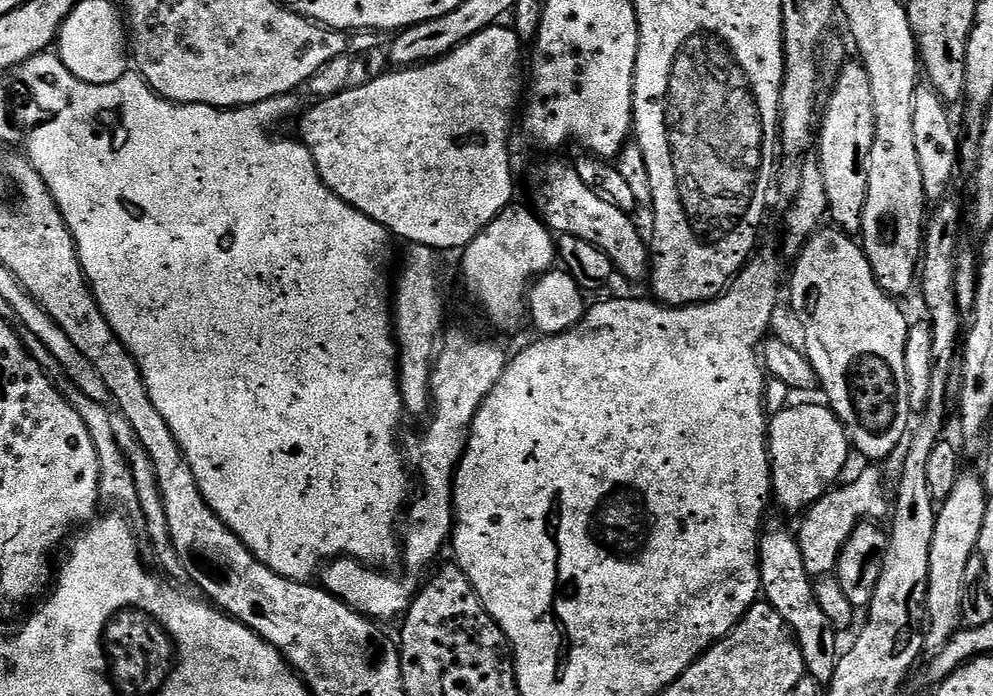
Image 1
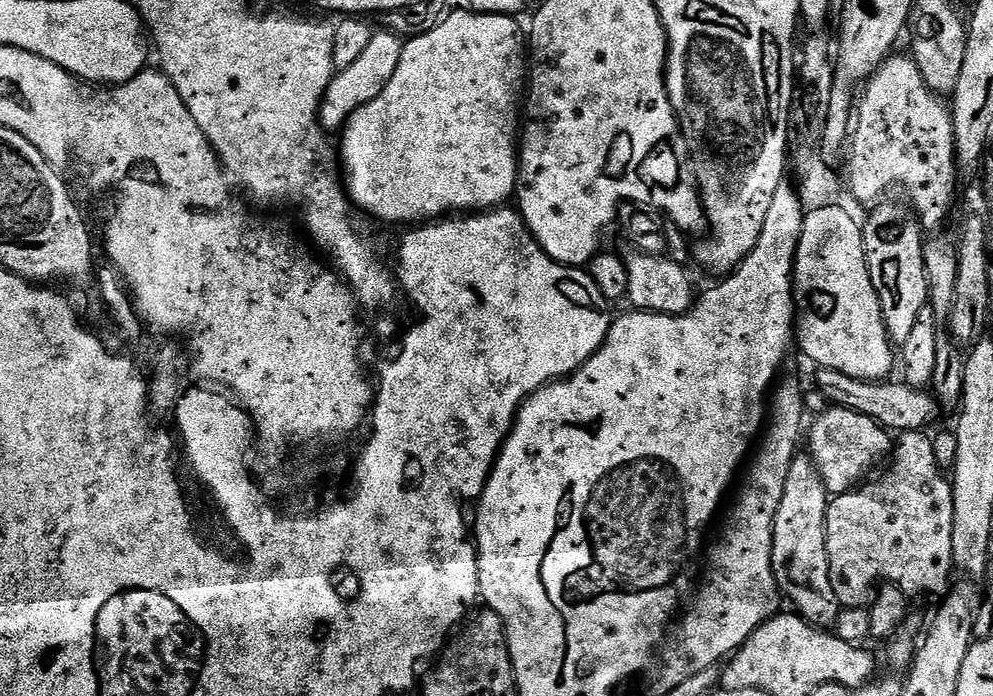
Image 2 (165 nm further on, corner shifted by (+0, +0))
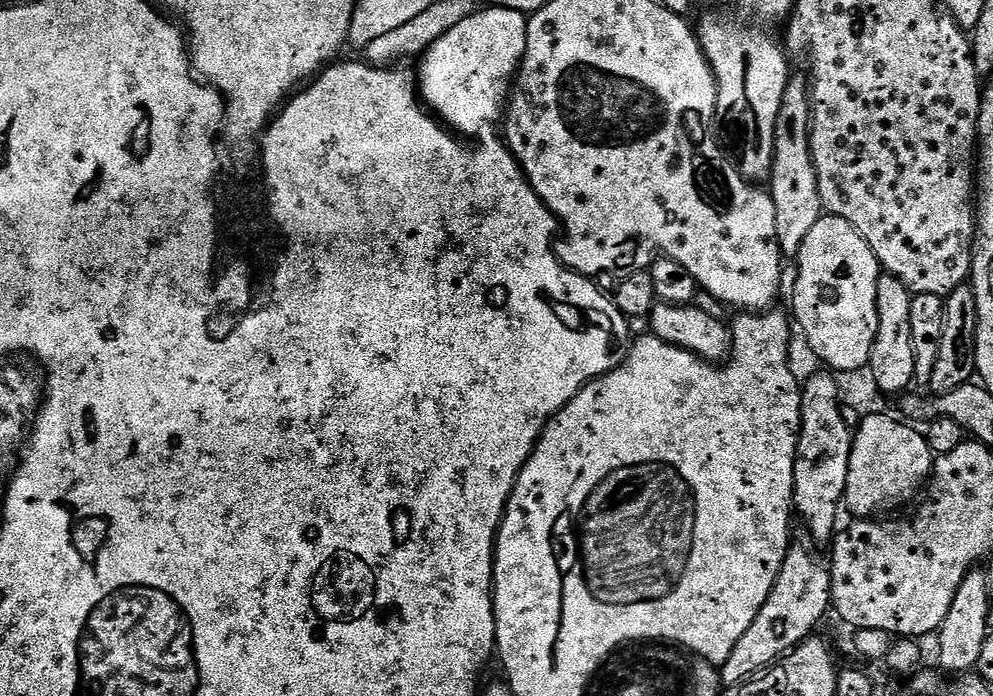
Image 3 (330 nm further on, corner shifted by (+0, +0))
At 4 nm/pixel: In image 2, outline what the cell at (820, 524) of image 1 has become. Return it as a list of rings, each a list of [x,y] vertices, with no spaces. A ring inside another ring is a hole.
[[[924,430],[899,433],[894,440],[894,455],[891,460],[892,465],[877,480],[869,479],[851,492],[832,496],[828,501],[826,554],[830,558],[830,586],[834,586],[834,594],[838,594],[841,609],[871,605],[882,582],[895,584],[910,598],[924,596],[927,592],[936,596],[935,598],[943,597],[953,583],[952,481],[945,469],[938,466],[938,458],[934,458],[932,436]]]

